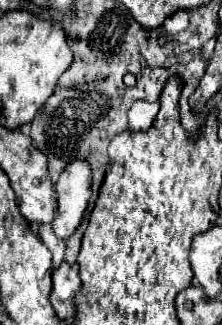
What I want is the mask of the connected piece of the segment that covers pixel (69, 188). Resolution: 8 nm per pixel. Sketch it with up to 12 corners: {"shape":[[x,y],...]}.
{"shape":[[71,162],[55,184],[53,232],[69,238],[91,198],[87,162]]}

